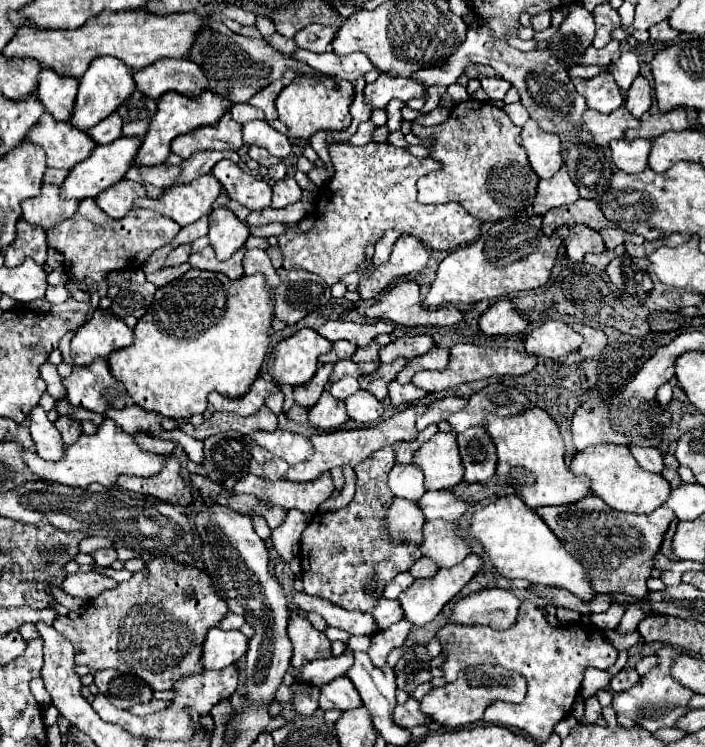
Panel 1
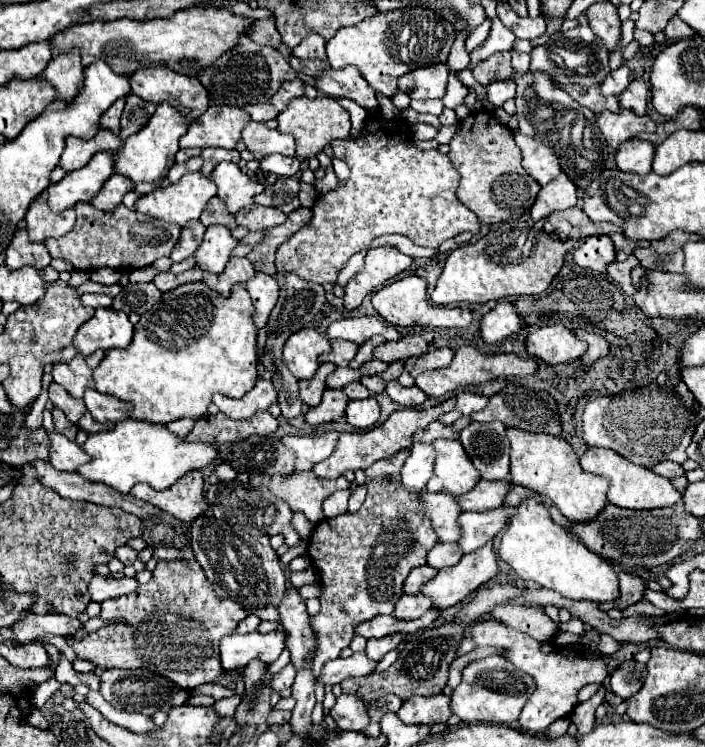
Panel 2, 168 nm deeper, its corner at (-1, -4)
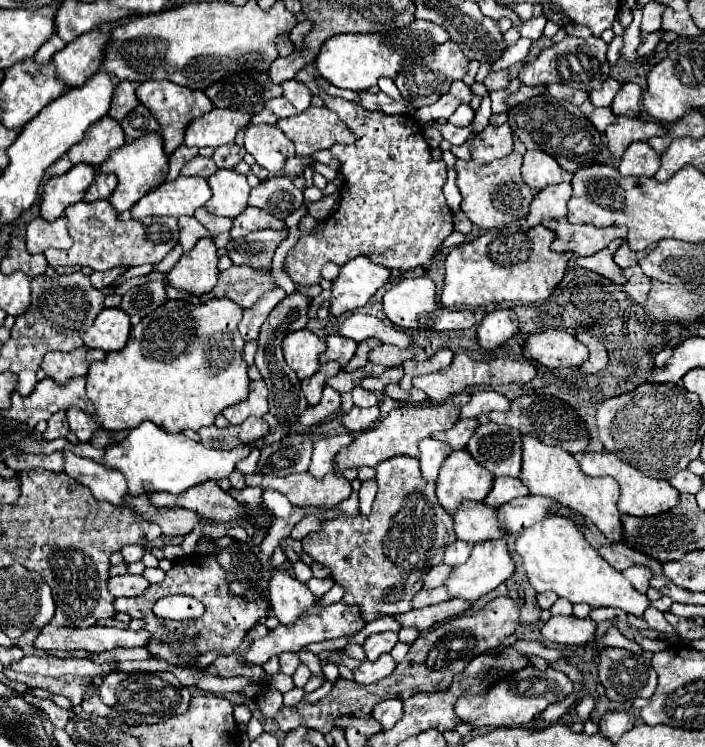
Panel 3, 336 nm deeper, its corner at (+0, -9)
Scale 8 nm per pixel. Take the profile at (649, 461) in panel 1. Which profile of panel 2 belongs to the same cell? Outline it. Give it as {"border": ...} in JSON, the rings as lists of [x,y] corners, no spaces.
{"border":[[[658,462],[656,466],[652,466],[652,472],[656,472],[658,476],[664,476],[664,478],[674,478],[674,476],[684,474],[682,466],[676,462]]]}

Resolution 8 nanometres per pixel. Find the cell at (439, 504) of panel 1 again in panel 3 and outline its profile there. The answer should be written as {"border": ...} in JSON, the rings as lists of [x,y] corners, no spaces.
{"border":[[[497,477],[491,493],[485,499],[485,503],[497,503],[495,507],[501,507],[501,505],[505,505],[505,503],[517,499],[517,497],[525,497],[525,495],[529,495],[529,491],[519,479]]]}

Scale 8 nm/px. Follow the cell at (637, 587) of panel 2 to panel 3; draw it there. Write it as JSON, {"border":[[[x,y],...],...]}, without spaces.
{"border":[[[631,565],[629,569],[623,571],[623,575],[625,575],[625,577],[631,581],[631,585],[633,585],[637,591],[641,591],[641,593],[645,593],[645,591],[649,589],[649,581],[651,581],[651,577],[653,577],[651,569],[645,567],[645,565]]]}

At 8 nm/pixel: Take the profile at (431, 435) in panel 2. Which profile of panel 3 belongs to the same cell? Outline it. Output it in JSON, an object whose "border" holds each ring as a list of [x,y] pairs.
{"border":[[[473,417],[473,419],[461,419],[455,423],[455,427],[447,429],[447,433],[437,433],[435,439],[439,441],[447,441],[449,445],[455,445],[455,447],[465,447],[467,441],[473,437],[475,429],[479,427],[479,421]]]}

